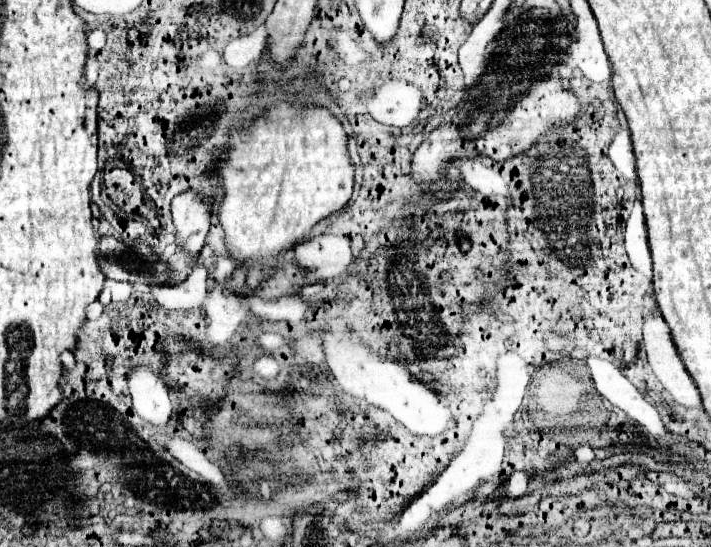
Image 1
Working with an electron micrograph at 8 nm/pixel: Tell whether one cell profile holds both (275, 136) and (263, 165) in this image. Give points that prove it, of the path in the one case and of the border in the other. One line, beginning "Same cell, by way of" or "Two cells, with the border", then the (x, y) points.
Same cell, by way of (268, 150)

